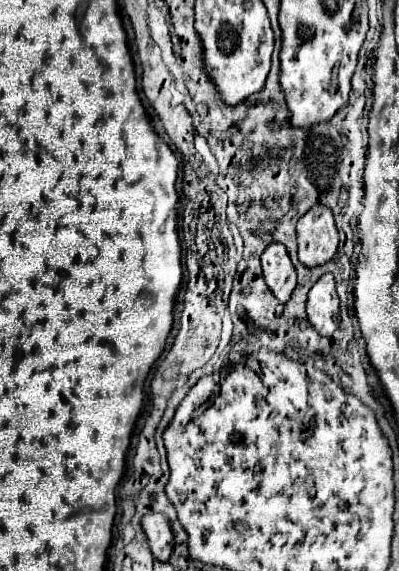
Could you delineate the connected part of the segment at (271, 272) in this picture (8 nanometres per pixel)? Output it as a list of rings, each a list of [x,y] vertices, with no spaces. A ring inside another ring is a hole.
[[[272,243],[262,253],[264,279],[280,303],[286,303],[296,287],[296,269],[282,243]]]

